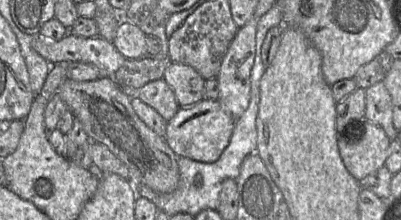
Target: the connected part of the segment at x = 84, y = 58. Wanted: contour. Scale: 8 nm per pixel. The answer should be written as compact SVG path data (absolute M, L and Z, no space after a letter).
M68 32L59 41L32 35L31 46L50 64L57 62L90 63L100 70L101 77L113 77L126 61L113 43L100 35L85 38Z

